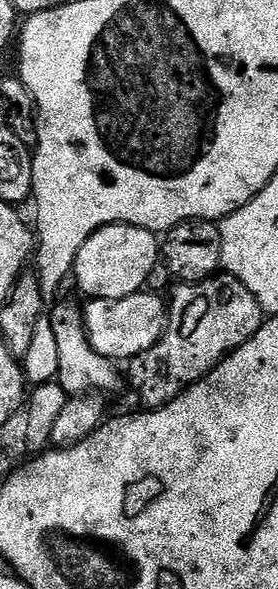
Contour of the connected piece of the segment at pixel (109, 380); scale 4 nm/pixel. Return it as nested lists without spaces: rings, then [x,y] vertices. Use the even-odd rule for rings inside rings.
[[[55,303],[49,309],[53,333],[56,334],[57,353],[60,354],[59,372],[56,382],[66,394],[84,396],[87,394],[107,394],[118,392],[124,388],[124,376],[118,373],[119,365],[115,361],[104,358],[104,354],[96,354],[92,350],[90,339],[86,333],[86,317],[81,307],[74,304]]]

